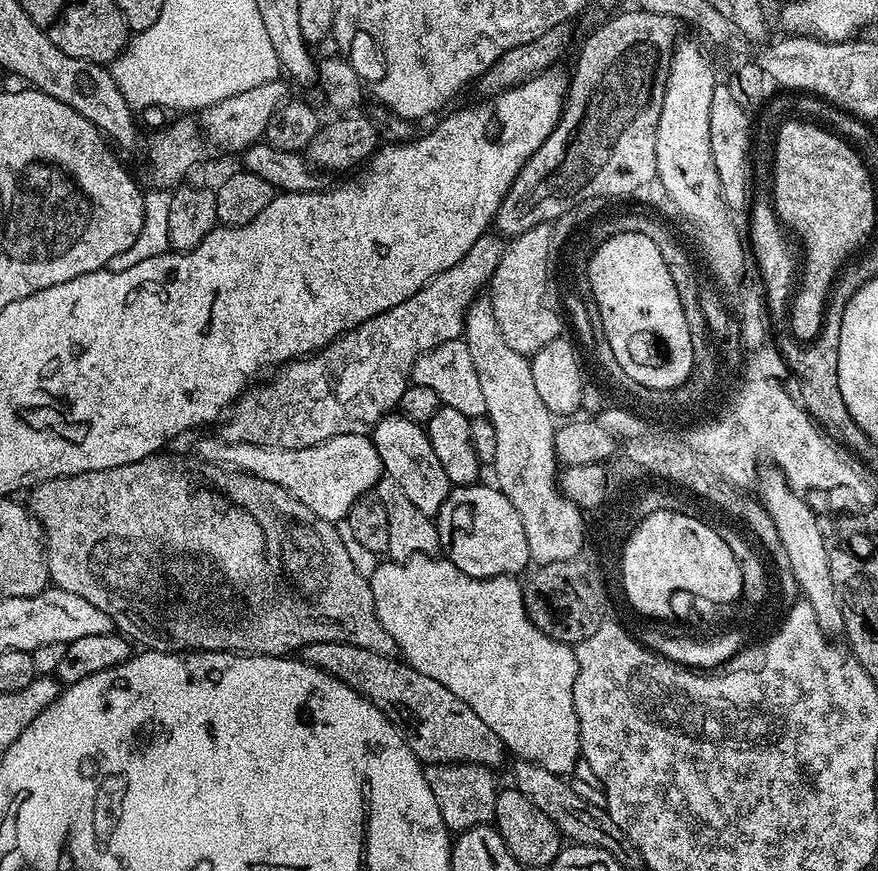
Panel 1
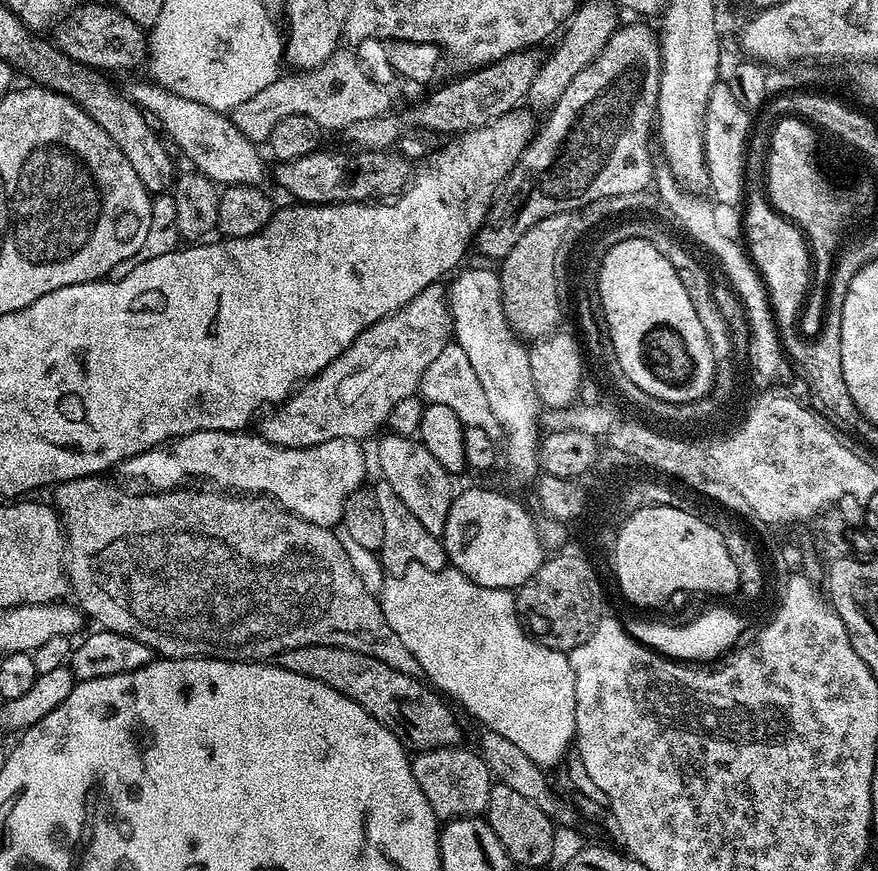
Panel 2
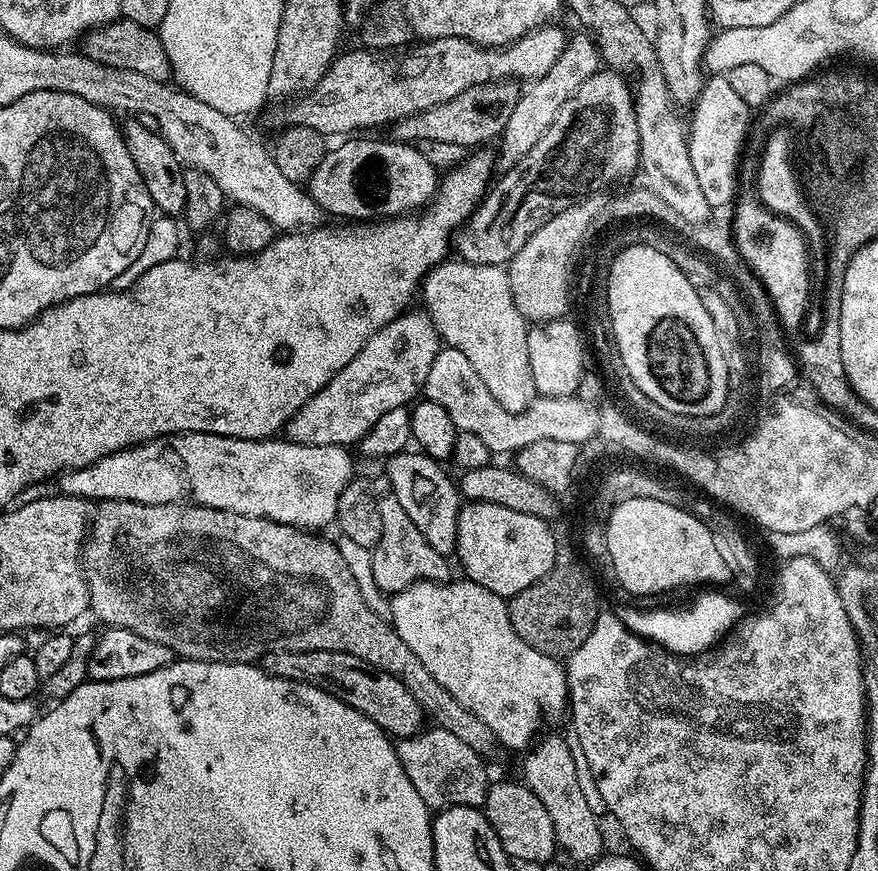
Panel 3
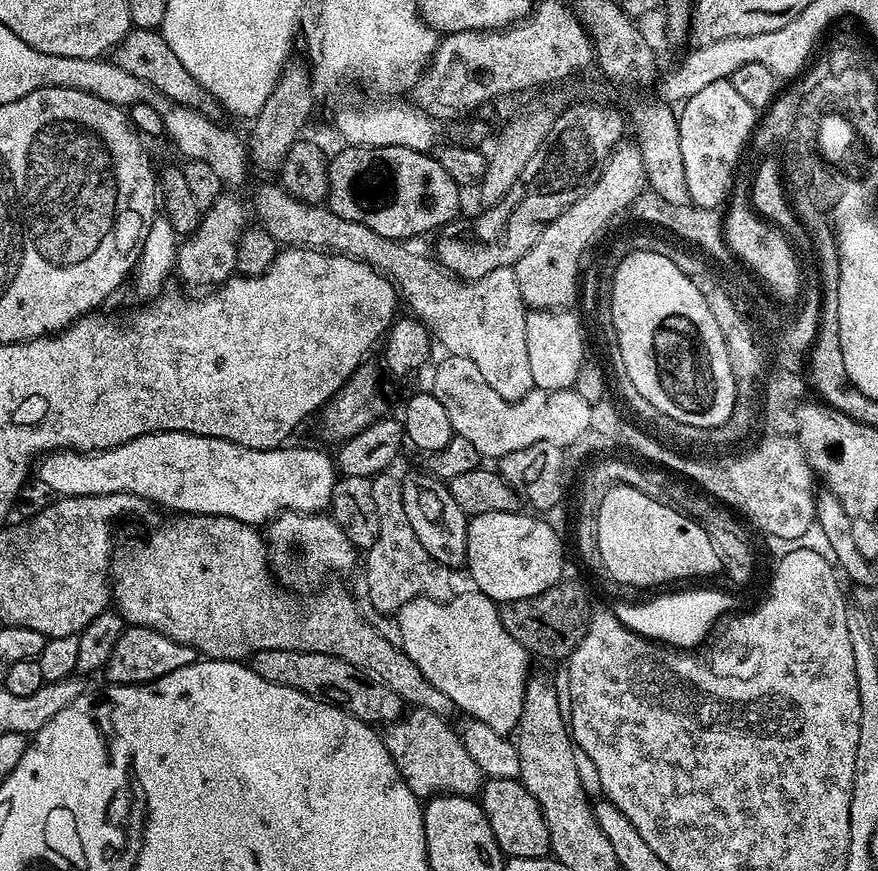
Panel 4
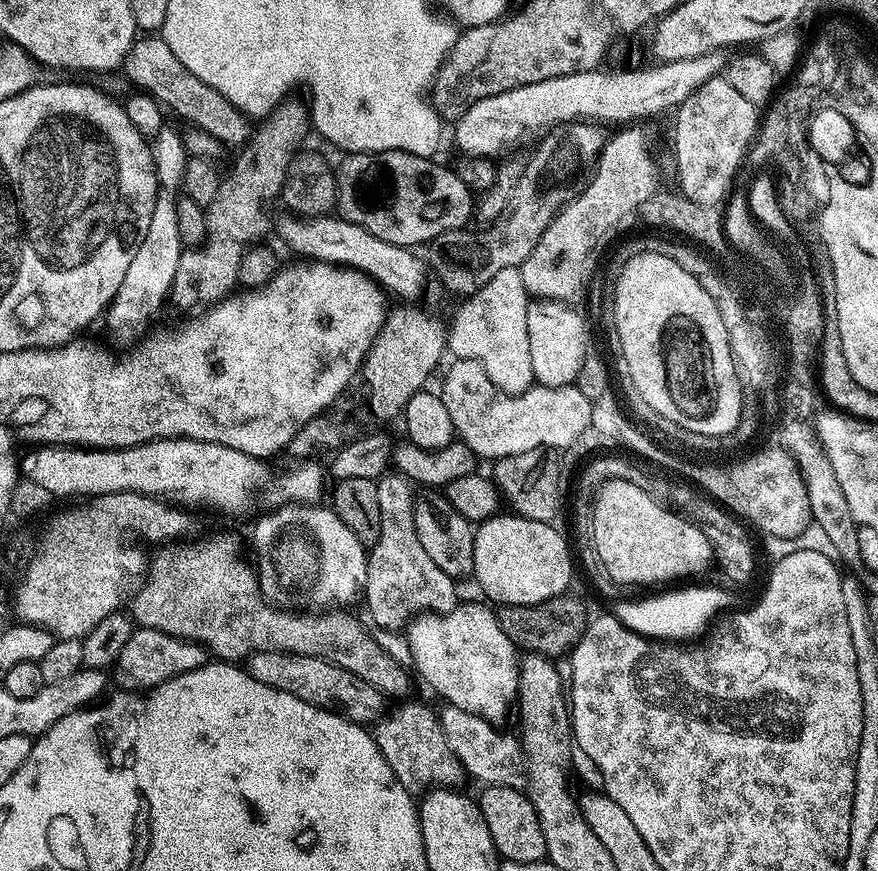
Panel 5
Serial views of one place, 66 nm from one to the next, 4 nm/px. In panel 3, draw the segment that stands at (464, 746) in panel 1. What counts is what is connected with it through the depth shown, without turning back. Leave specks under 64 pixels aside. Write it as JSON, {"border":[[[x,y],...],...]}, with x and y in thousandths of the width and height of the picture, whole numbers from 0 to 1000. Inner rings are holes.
{"border":[[[351,745],[347,749],[317,746],[305,749],[298,754],[298,766],[302,772],[317,778],[330,778],[335,783],[349,783],[353,788],[362,788],[362,792],[371,792],[371,797],[417,820],[417,824],[421,824],[448,847],[472,845],[479,839],[484,830],[483,814],[452,776],[445,776],[443,772],[433,772],[403,751],[380,746]]]}

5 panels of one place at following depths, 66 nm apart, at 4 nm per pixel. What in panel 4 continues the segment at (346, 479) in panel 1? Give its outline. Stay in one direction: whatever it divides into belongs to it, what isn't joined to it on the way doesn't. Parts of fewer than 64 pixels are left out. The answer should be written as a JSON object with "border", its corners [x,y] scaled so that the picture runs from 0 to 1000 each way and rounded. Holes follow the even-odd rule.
{"border":[[[172,496],[165,501],[153,503],[133,514],[120,514],[106,520],[83,519],[82,515],[67,515],[63,519],[51,520],[42,532],[43,546],[47,553],[65,571],[69,569],[115,569],[116,567],[153,567],[172,576],[174,580],[183,579],[187,583],[197,583],[200,590],[222,590],[226,592],[264,592],[284,604],[301,604],[320,588],[362,588],[368,589],[377,580],[378,564],[385,550],[385,538],[377,522],[363,519],[360,514],[328,514],[333,512],[320,512],[317,514],[304,514],[304,517],[289,517],[288,514],[276,514],[273,511],[254,505],[253,503],[239,503],[227,501],[215,496]]]}

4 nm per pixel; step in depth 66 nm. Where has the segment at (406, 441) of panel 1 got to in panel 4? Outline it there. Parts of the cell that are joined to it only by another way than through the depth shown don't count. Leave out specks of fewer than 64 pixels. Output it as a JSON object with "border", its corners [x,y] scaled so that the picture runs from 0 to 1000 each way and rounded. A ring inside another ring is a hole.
{"border":[[[483,540],[461,545],[458,555],[462,595],[467,595],[467,604],[472,604],[472,613],[476,613],[476,622],[481,622],[485,636],[508,653],[519,654],[523,648],[525,651],[533,641],[531,622],[535,592],[514,571],[509,555]]]}

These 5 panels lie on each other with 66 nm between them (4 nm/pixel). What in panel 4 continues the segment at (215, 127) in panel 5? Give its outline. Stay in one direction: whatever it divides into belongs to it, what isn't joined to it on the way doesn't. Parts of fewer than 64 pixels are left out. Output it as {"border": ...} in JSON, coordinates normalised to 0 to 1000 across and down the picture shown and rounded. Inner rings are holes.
{"border":[[[151,31],[146,42],[130,56],[130,71],[148,80],[148,85],[153,85],[155,90],[162,90],[162,94],[185,107],[190,115],[213,124],[222,124],[233,131],[243,127],[240,124],[244,124],[244,116],[237,109],[237,104],[215,85],[212,76],[207,76],[207,71],[203,71],[203,62],[194,57],[194,53],[181,36]]]}

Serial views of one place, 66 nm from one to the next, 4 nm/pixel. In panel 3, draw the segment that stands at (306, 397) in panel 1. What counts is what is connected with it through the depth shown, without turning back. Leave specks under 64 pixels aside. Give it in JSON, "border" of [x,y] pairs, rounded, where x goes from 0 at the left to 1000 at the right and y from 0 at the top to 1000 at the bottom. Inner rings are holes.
{"border":[[[469,357],[457,358],[440,375],[431,379],[431,383],[426,383],[426,388],[421,388],[421,393],[412,397],[410,405],[394,420],[390,420],[390,425],[385,425],[380,434],[376,434],[371,444],[362,448],[362,452],[358,452],[358,457],[353,457],[349,466],[334,475],[328,482],[327,504],[349,512],[409,511],[411,503],[428,488],[435,475],[468,465],[482,451],[485,429],[490,429],[490,420],[494,420],[494,411],[501,405],[503,392],[501,381],[486,357]]]}

